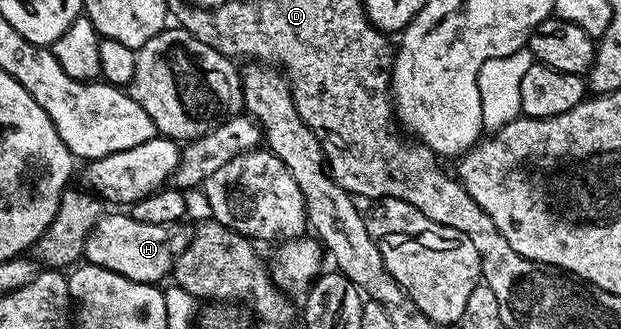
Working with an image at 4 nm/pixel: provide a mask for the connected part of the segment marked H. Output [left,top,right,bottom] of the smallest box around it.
[83,210,193,285]

